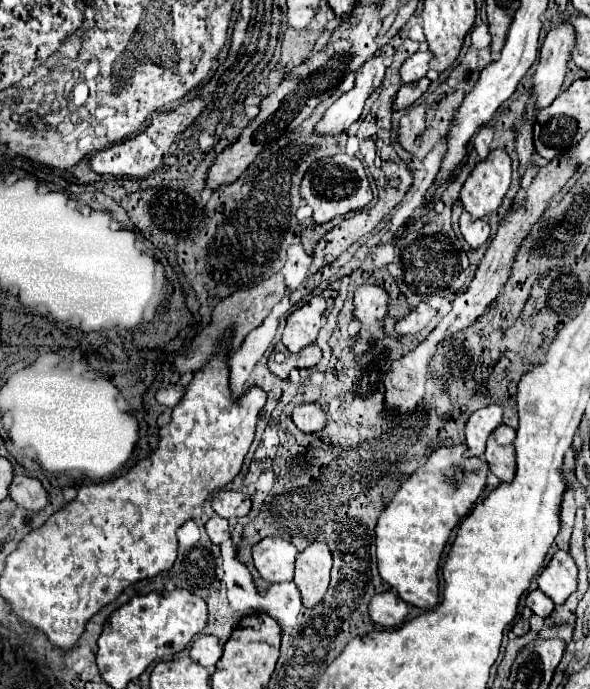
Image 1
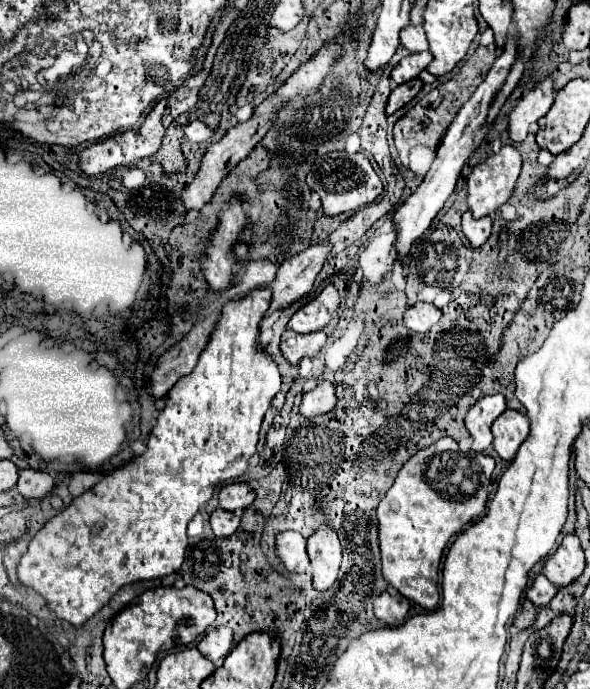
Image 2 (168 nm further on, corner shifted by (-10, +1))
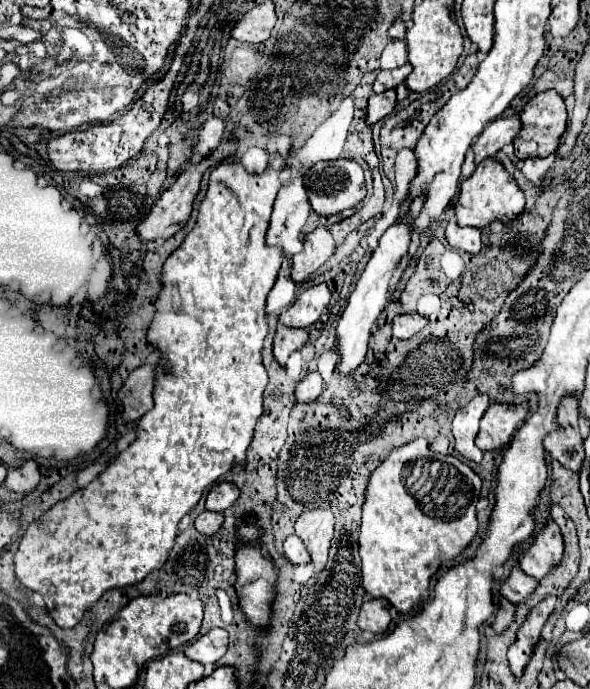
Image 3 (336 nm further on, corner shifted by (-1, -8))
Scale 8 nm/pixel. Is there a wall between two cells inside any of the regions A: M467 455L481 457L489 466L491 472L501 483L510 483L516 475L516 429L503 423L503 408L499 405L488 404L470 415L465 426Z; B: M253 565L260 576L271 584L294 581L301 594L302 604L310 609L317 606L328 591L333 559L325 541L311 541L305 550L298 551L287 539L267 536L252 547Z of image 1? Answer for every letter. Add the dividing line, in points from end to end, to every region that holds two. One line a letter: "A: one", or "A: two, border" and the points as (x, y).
A: two, border (503, 423), (487, 438), (483, 457)
B: two, border (299, 551), (294, 561), (293, 580)

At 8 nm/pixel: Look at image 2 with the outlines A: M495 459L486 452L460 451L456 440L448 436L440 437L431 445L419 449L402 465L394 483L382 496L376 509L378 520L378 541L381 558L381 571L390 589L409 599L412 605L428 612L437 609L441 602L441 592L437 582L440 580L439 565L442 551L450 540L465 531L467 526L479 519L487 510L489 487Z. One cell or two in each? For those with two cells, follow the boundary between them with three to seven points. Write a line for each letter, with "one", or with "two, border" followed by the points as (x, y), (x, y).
A: one

